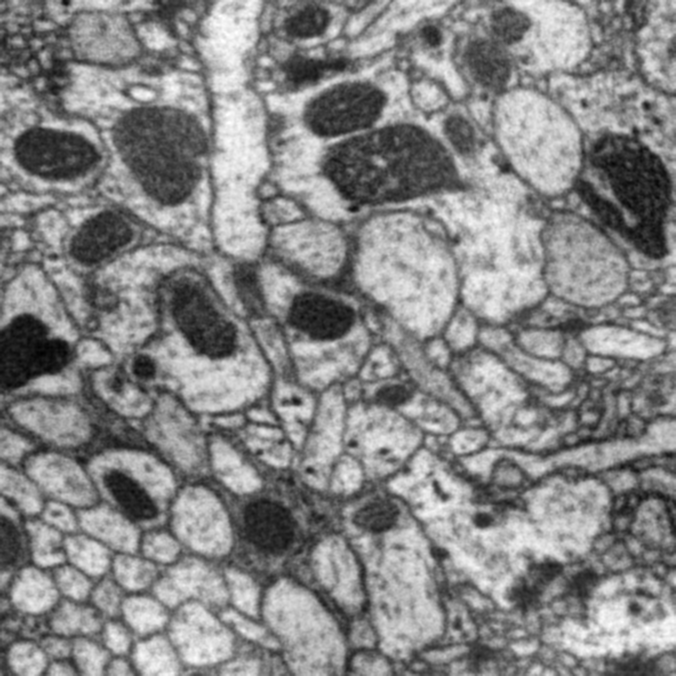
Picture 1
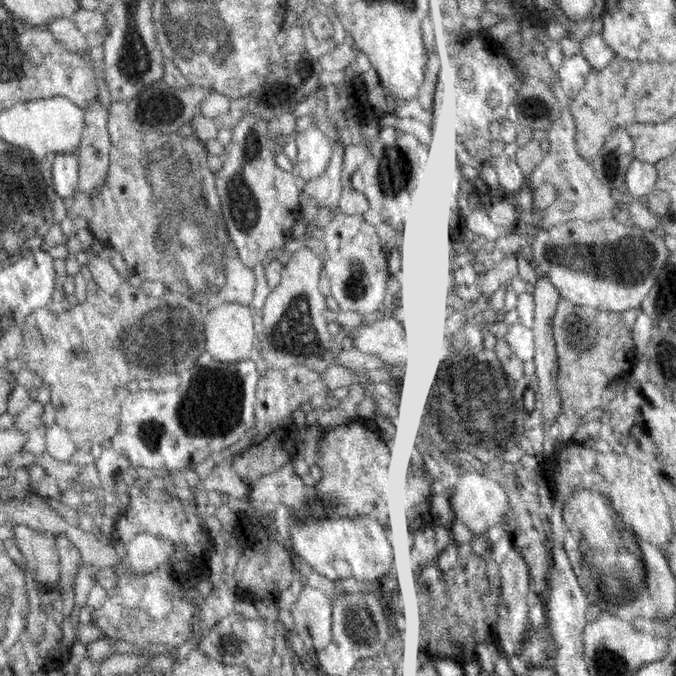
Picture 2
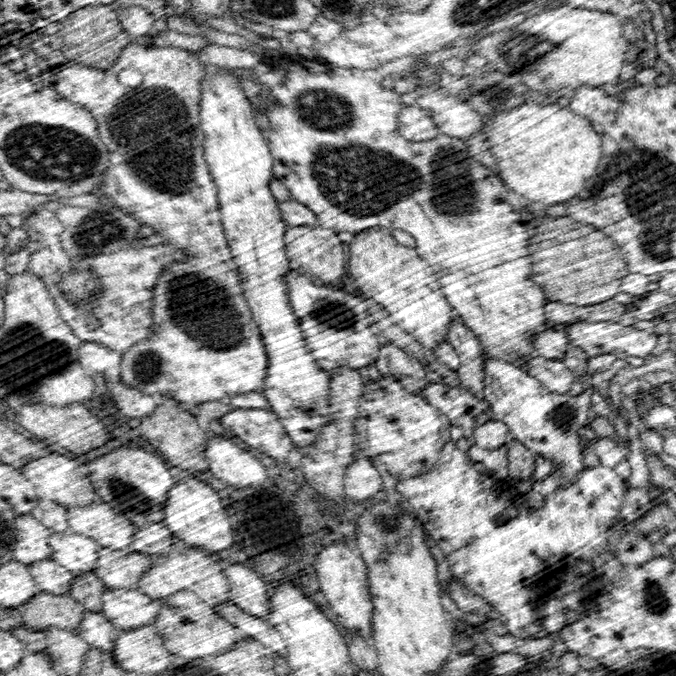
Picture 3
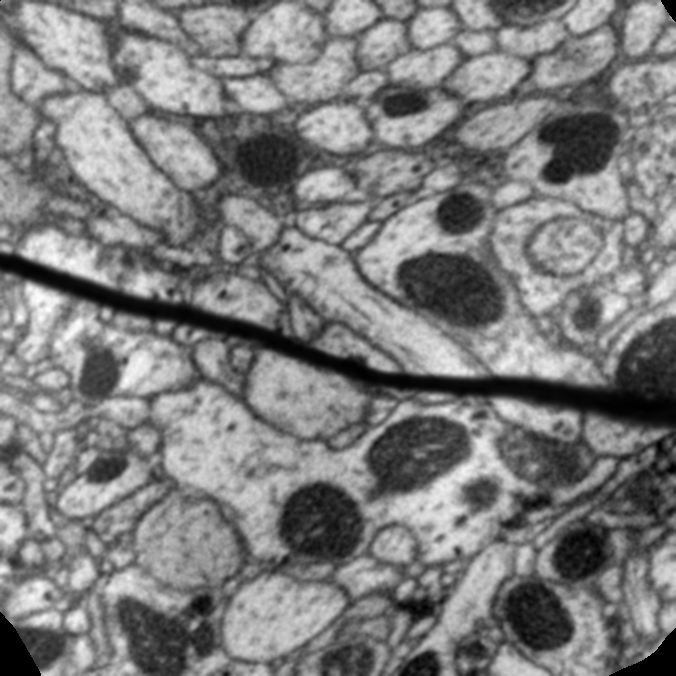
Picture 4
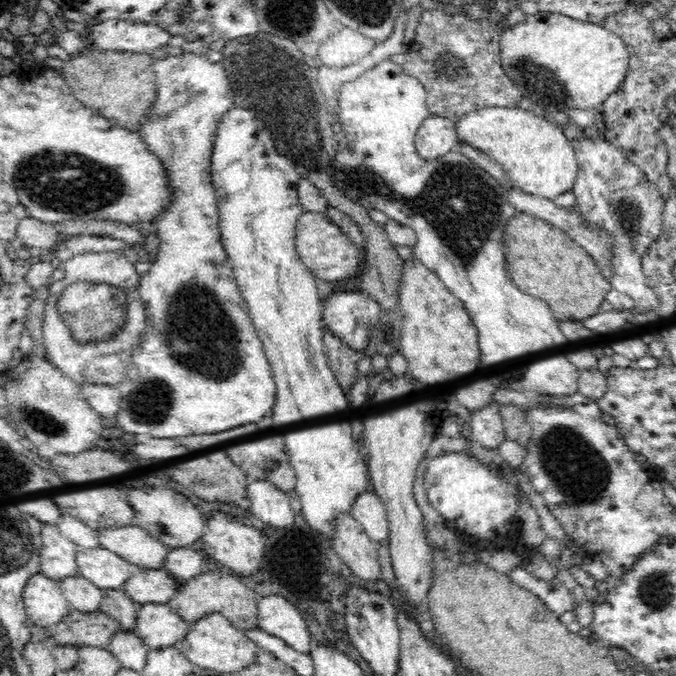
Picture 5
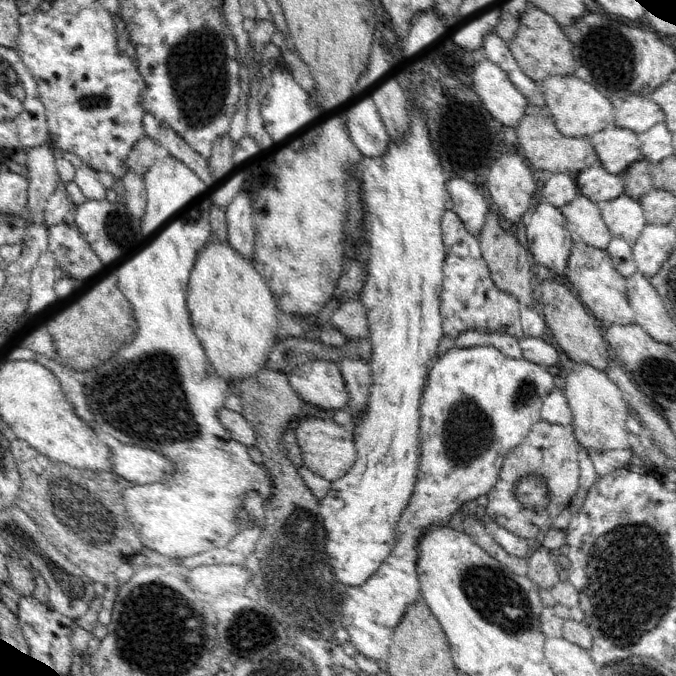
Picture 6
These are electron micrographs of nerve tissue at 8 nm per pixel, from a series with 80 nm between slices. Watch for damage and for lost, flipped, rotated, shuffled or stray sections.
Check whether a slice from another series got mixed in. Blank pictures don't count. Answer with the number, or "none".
2

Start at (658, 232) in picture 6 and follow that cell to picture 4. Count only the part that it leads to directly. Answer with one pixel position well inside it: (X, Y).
(475, 11)

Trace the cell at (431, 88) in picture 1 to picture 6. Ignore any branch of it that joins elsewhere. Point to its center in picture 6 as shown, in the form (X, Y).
(138, 462)

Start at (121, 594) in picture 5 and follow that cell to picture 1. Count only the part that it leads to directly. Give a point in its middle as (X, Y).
(107, 595)

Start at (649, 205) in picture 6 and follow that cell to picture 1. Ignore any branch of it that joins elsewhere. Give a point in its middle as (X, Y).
(73, 584)

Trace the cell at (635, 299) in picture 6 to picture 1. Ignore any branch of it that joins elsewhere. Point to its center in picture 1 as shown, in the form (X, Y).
(14, 484)

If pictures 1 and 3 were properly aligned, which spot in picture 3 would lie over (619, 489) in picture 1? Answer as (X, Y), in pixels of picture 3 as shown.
(623, 478)

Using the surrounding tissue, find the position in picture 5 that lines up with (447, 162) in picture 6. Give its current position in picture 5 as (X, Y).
(307, 539)

